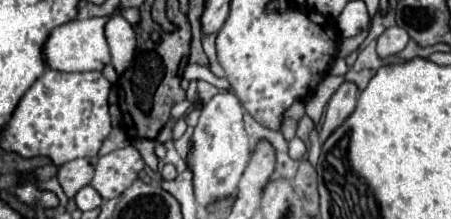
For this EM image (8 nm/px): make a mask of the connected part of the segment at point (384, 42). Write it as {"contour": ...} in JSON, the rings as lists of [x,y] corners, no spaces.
{"contour":[[[387,27],[379,39],[377,39],[377,53],[379,57],[389,57],[389,55],[395,55],[399,53],[409,41],[409,35],[405,33],[405,29],[401,27]]]}

